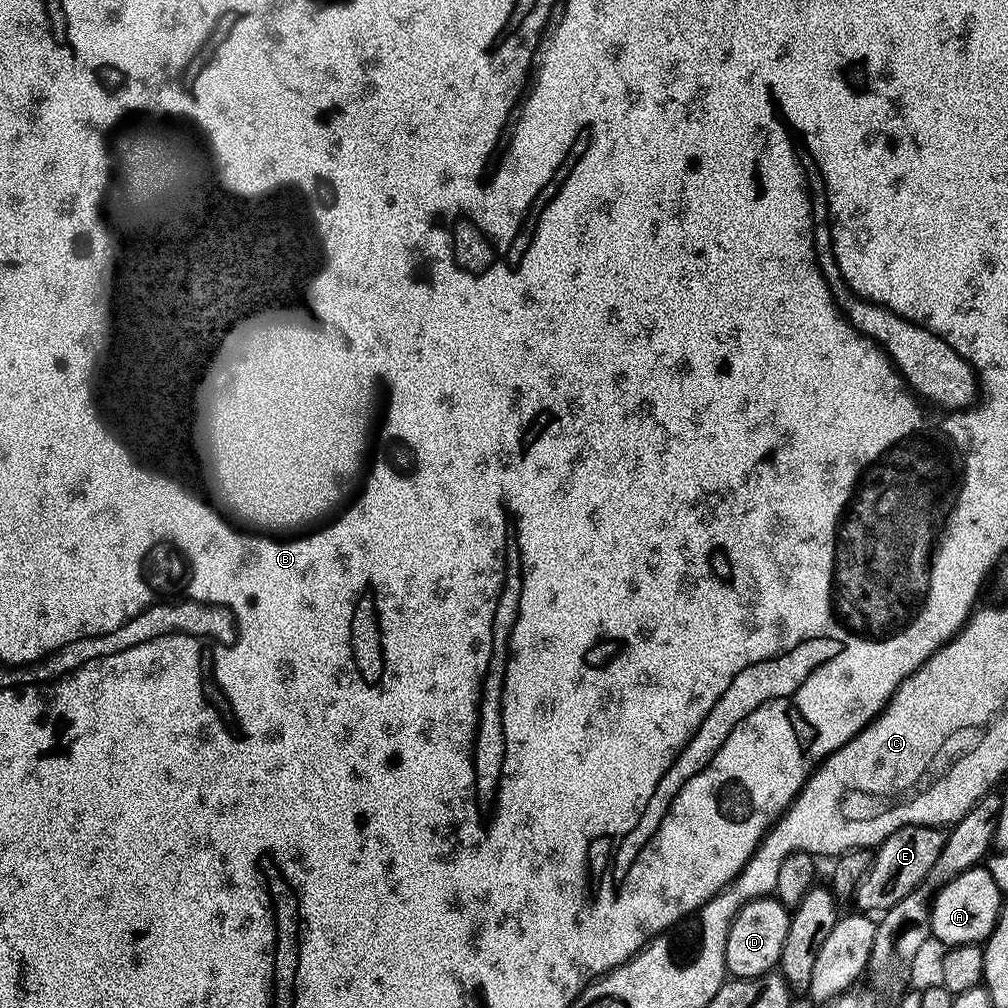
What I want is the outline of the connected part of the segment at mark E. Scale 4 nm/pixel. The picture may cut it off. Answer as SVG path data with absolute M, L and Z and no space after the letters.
M903 824L894 830L885 840L879 841L873 854L873 864L860 881L857 882L854 903L864 914L877 908L883 914L888 909L898 906L906 894L910 894L930 874L934 862L938 862L938 854L942 854L942 846L946 846L947 831L943 827L930 824Z

